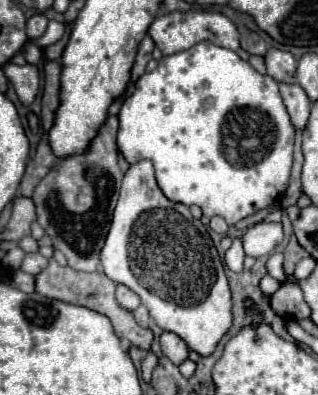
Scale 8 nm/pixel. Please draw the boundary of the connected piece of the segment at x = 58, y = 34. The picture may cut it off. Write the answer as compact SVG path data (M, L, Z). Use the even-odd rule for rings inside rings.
M50 20L45 34L41 38L33 40L33 42L39 48L44 49L47 46L52 45L59 39L61 39L62 36L64 35L65 30L66 27L64 24L59 23L55 20Z

